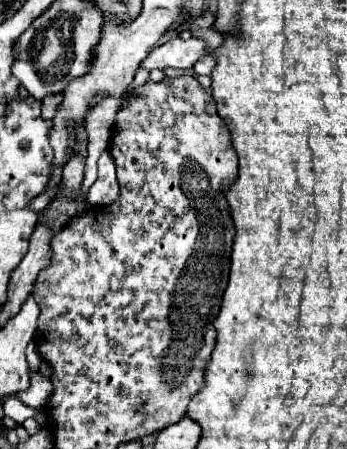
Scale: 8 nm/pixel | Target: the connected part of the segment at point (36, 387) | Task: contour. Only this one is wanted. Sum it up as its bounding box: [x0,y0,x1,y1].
[19,373,53,411]

